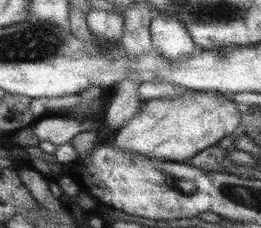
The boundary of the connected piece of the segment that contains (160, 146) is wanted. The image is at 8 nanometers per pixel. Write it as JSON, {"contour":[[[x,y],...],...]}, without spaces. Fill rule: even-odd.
{"contour":[[[193,91],[170,99],[142,102],[140,113],[130,118],[111,141],[120,151],[184,163],[224,137],[239,133],[241,124],[242,115],[238,105],[232,103],[226,94]]]}

